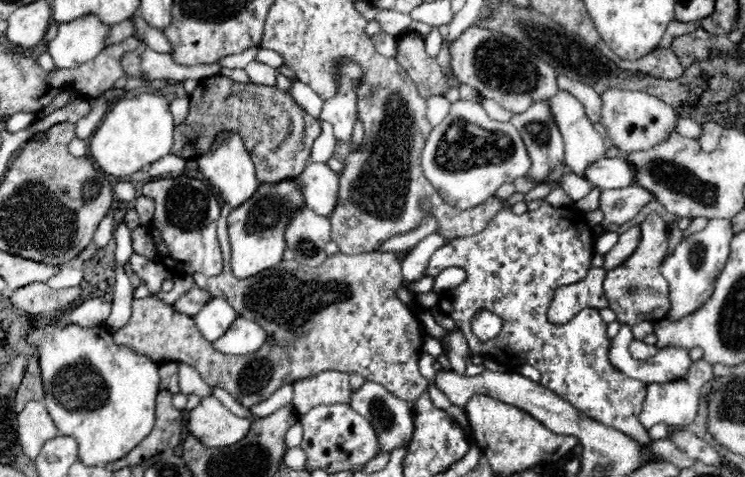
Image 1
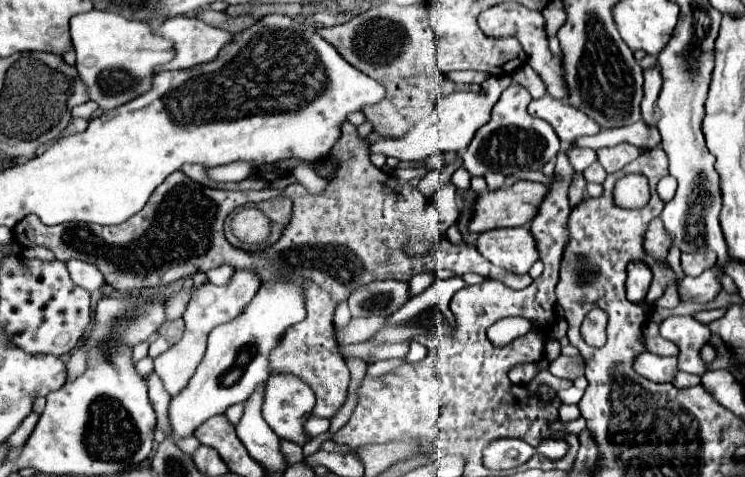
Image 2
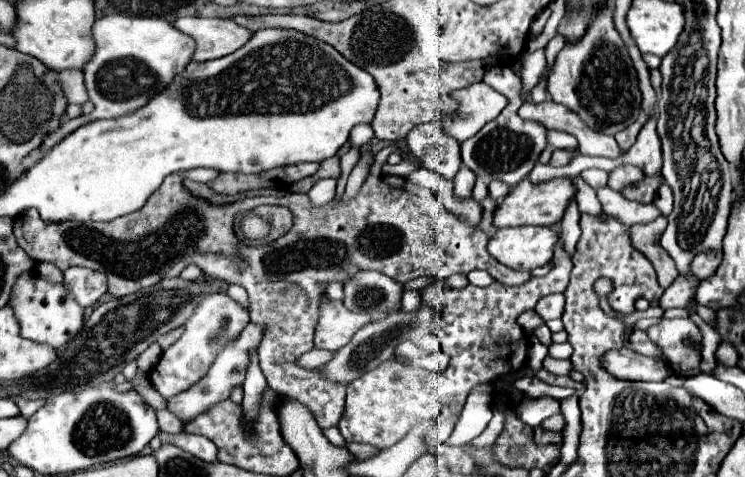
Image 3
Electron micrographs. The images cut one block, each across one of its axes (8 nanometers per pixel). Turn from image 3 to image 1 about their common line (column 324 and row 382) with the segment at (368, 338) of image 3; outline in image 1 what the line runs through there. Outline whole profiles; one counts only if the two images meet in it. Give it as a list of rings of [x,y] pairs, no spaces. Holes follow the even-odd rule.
[[[366,380],[358,390],[352,392],[350,406],[360,416],[366,416],[366,420],[370,420],[370,424],[374,424],[374,430],[378,432],[378,438],[380,438],[380,444],[382,444],[382,452],[390,452],[390,450],[402,446],[404,440],[412,438],[412,432],[414,432],[414,426],[412,426],[412,404],[406,402],[406,400],[400,400],[398,396],[388,392],[382,384]]]

